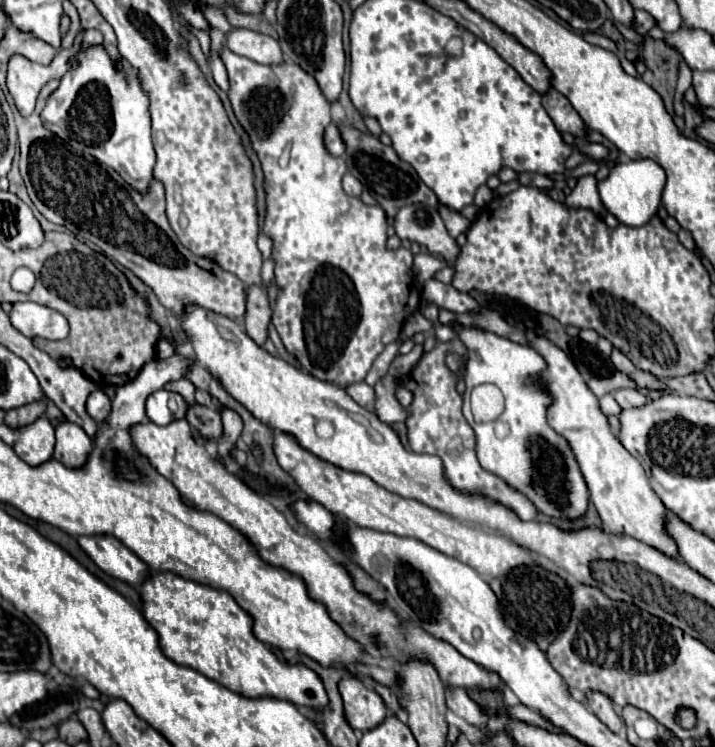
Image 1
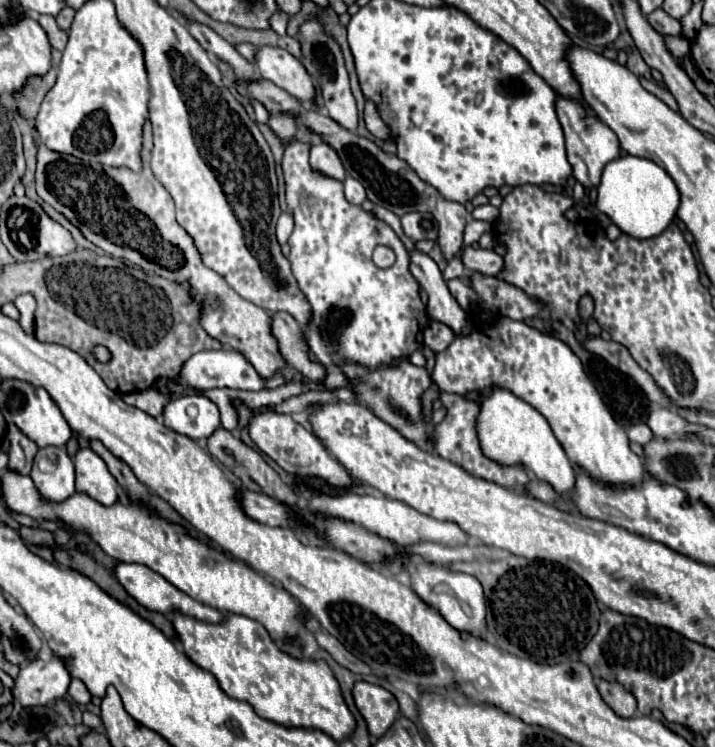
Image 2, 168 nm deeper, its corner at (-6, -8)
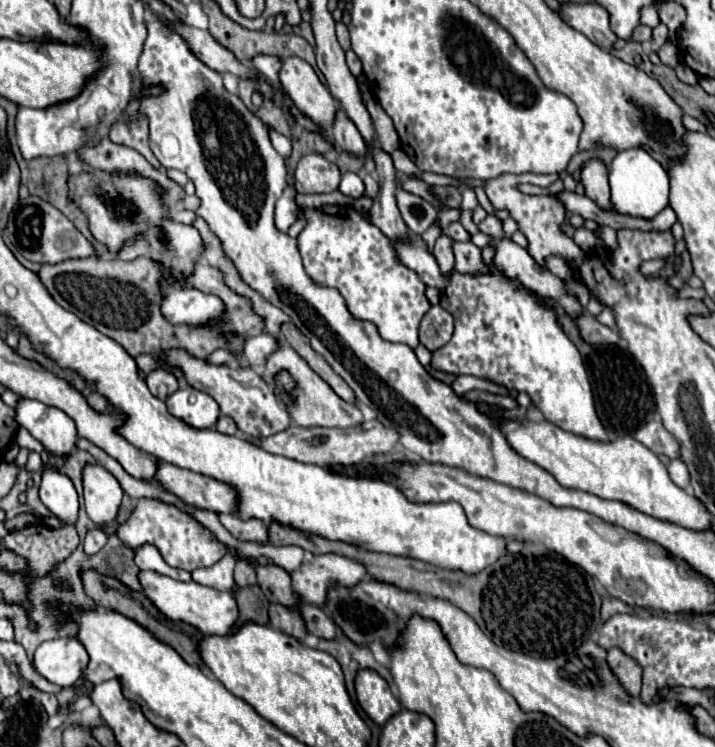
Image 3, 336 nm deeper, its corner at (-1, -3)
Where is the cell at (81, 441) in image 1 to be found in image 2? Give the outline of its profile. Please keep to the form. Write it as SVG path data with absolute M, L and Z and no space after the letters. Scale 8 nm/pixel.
M80 449L74 457L74 465L76 491L92 497L106 507L114 505L120 499L120 485L108 471L106 463L92 449Z

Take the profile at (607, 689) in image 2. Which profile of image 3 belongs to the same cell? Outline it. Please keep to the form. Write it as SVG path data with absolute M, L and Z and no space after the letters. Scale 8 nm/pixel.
M611 648L607 652L607 662L609 662L609 668L613 670L617 682L621 684L621 688L629 696L639 696L639 690L641 690L639 664L635 664L635 660L631 660L629 656L623 656L623 652L619 652L617 648Z

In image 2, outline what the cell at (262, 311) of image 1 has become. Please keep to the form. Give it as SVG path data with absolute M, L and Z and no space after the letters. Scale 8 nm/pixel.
M274 313L272 333L280 343L280 351L290 367L300 371L312 383L324 383L326 369L324 365L316 365L308 357L308 343L304 341L304 331L296 323L296 319L288 313Z

